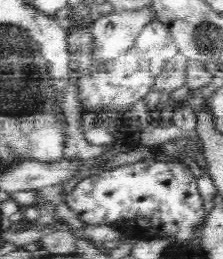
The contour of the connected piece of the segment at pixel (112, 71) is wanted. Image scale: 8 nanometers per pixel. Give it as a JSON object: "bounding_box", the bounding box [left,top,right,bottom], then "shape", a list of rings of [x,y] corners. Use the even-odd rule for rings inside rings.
{"bounding_box":[67,19,179,112],"shape":[[[158,19],[148,21],[135,39],[132,48],[126,52],[125,56],[117,59],[104,71],[90,69],[90,57],[87,52],[87,42],[89,41],[89,28],[84,34],[70,32],[67,34],[69,47],[82,45],[81,66],[83,66],[83,76],[80,79],[80,100],[84,104],[84,110],[95,110],[100,112],[104,107],[112,110],[128,111],[132,104],[138,102],[151,90],[152,83],[165,70],[165,65],[179,54],[179,48],[173,39],[172,33]]]}

